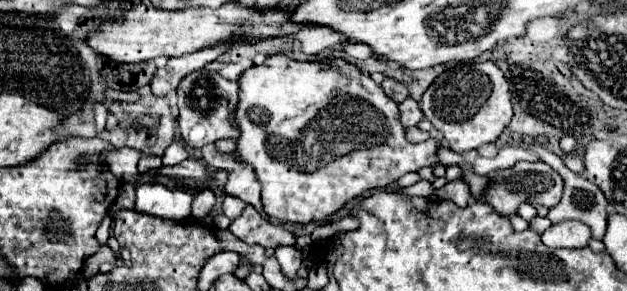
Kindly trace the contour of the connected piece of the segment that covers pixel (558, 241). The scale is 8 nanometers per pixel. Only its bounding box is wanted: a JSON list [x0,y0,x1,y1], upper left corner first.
[541,220,591,248]

